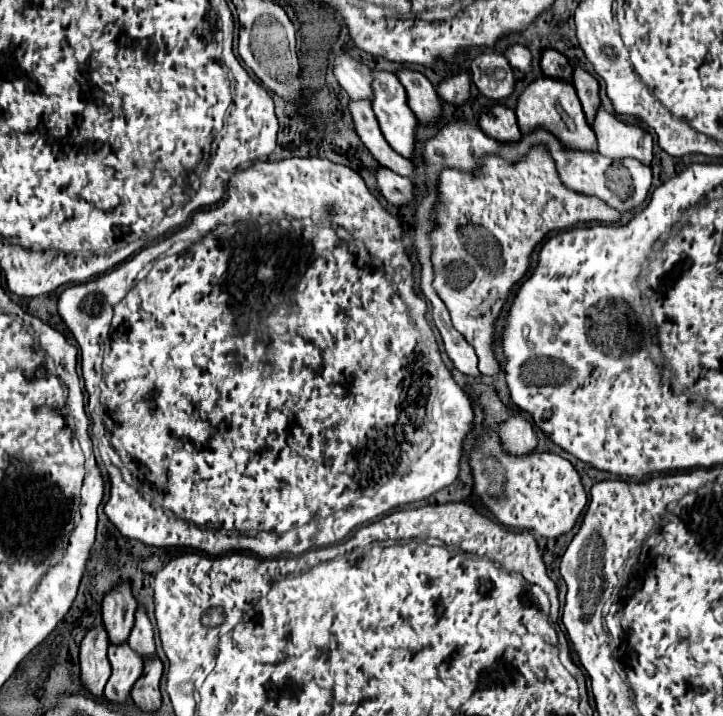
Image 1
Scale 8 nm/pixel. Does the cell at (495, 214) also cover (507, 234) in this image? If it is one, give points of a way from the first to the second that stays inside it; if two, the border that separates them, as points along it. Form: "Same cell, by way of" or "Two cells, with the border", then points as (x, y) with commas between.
Same cell, by way of (499, 211), (508, 228)

